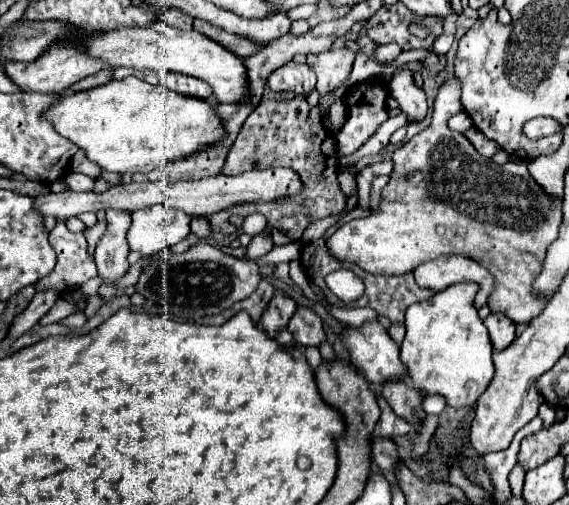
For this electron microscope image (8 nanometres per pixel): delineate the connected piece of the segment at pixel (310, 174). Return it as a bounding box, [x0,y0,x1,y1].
[209,97,347,241]

